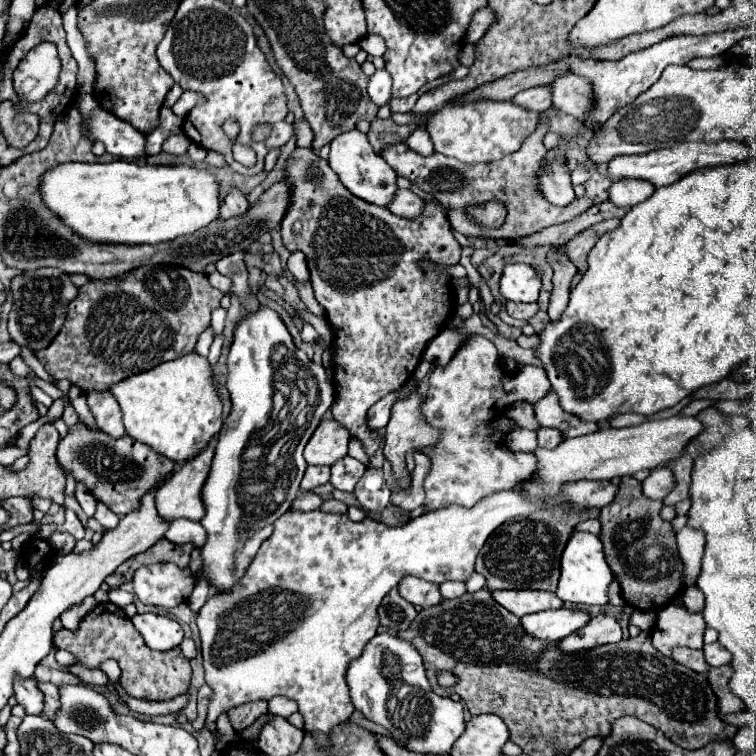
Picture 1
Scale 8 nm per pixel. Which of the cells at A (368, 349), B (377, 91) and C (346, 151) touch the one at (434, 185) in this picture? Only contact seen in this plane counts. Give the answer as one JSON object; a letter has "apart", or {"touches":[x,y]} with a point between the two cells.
{"A":{"touches":[448,211]},"B":"apart","C":{"touches":[389,165]}}

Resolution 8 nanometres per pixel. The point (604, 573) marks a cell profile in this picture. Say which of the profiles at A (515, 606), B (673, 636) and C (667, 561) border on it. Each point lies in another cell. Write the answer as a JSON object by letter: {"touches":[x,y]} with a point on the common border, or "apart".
{"A":{"touches":[559,597]},"B":"apart","C":{"touches":[605,559]}}

